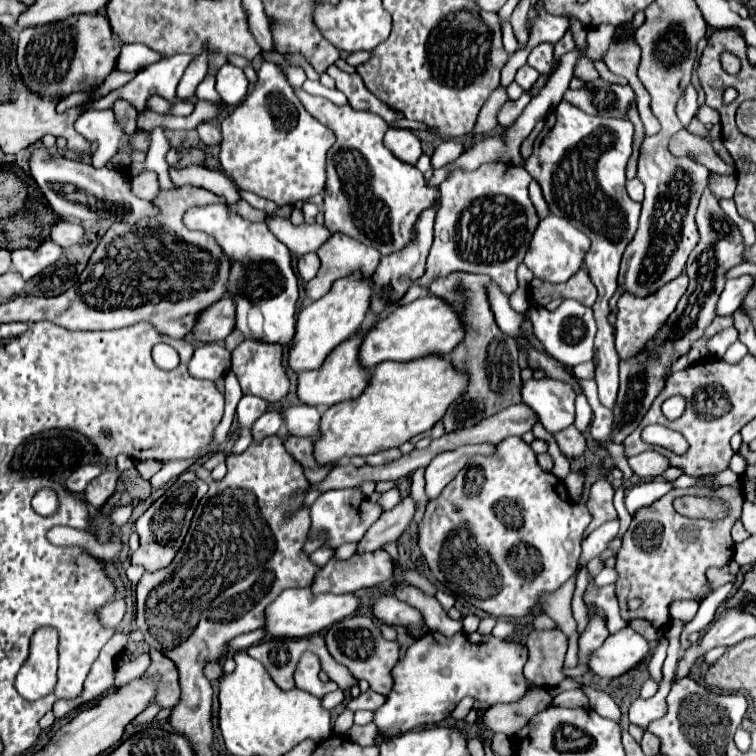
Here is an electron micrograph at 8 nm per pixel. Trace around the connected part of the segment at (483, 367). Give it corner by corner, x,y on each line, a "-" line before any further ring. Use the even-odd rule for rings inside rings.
455,272
445,278
435,280
435,284
429,288
431,294
441,296
449,304
453,304
453,308
457,308
457,312
465,320
465,340
453,350
451,362
457,370
467,370
471,380
469,380
467,394
461,396
461,400
457,400
447,410
447,414
443,418
445,432
455,432
457,428
475,426
479,420
489,418
491,414
499,412
501,408
521,402
517,344
513,342
513,338
499,332
499,328
493,320
493,312
489,308
487,292
485,292
487,282
489,282
489,276

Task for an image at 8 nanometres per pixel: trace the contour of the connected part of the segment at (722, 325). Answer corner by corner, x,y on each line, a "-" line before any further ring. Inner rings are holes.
729,316
729,318
715,318
709,326
707,326
707,330
705,330
705,334
703,334
703,340
709,340
709,336
715,336
719,330
725,330
725,328
729,328
733,324
733,318

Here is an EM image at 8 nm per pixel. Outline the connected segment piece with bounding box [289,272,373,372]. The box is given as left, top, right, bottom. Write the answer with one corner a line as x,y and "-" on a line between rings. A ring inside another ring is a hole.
355,272
353,276
343,276
341,280
335,280
331,290
321,300
303,308
297,316
295,338
289,346
289,368
295,372
319,368
327,358
327,354
337,344
341,344
361,328
369,312
371,294
373,294
371,278
365,278
361,276
361,272

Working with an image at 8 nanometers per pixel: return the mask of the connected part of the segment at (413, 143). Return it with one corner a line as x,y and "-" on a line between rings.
389,128
385,132
385,146
389,148
389,152
393,152
393,156
397,156
397,160
413,166
423,154
417,136
411,130
403,128

